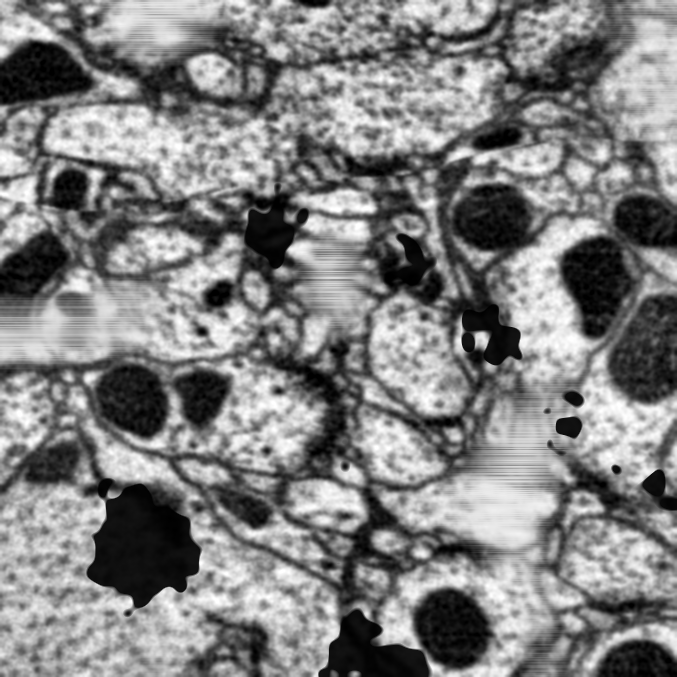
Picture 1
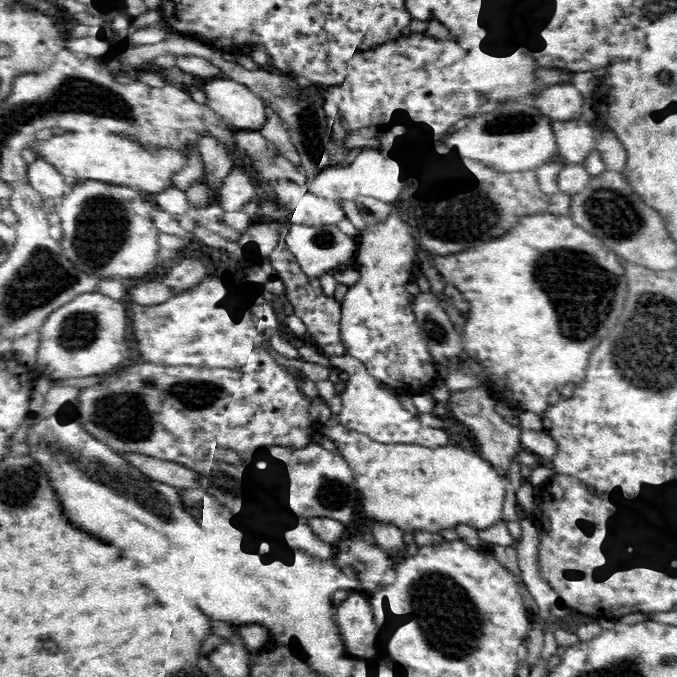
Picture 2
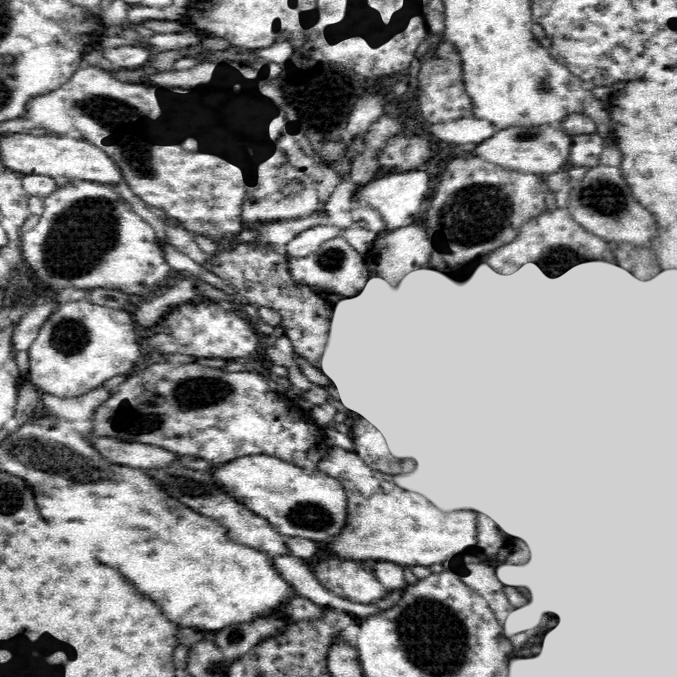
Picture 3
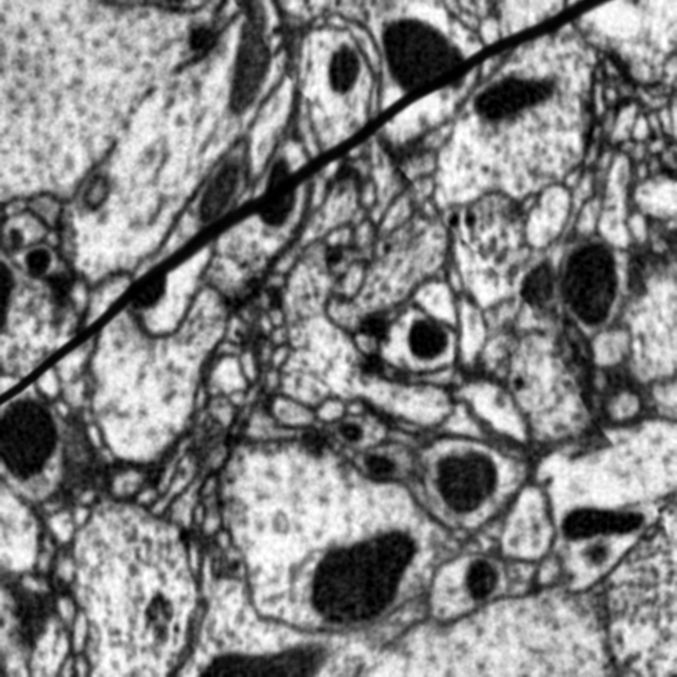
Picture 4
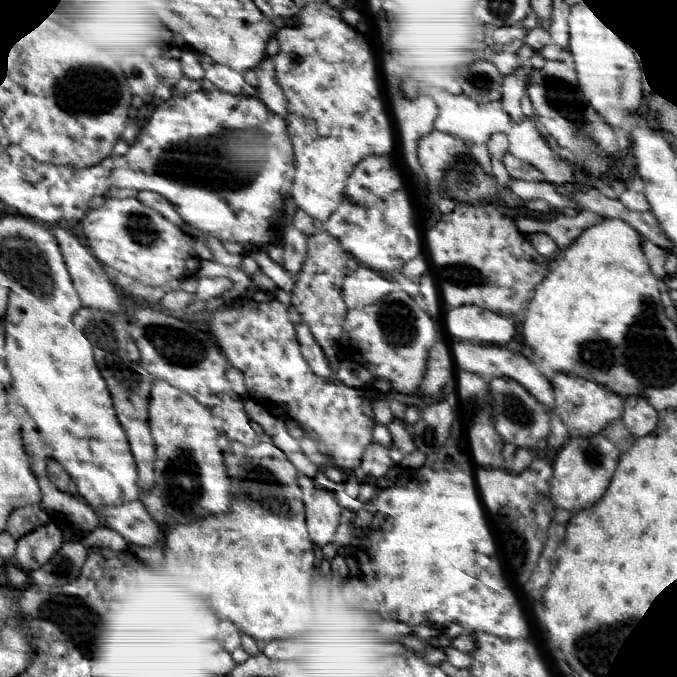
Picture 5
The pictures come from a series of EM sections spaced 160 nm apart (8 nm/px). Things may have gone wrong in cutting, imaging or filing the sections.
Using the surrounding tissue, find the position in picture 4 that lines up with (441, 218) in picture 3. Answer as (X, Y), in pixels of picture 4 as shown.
(462, 443)

